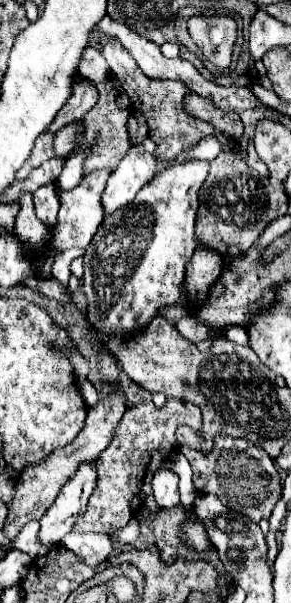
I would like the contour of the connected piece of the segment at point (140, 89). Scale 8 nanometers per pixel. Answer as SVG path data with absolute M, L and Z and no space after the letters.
M111 39L109 45L105 45L101 51L103 57L107 59L113 75L123 83L125 87L125 93L129 95L129 99L133 101L133 107L145 115L147 123L149 123L149 139L155 141L157 149L155 149L155 157L159 163L163 165L169 165L175 155L183 149L191 149L195 145L199 145L199 141L203 137L209 137L213 135L219 145L221 145L221 151L233 151L237 147L237 143L227 137L223 131L217 131L213 129L209 123L189 115L183 107L183 99L185 95L189 93L189 89L185 89L185 83L179 83L179 81L161 81L161 79L149 79L139 67L137 63L133 61L133 57L129 55L129 51L125 51L125 47L117 41L117 39Z

